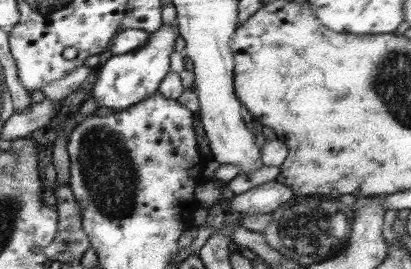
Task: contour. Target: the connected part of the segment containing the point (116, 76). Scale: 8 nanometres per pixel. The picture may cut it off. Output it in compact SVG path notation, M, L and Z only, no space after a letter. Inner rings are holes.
M163 24L157 31L148 34L148 42L144 46L126 54L104 57L99 65L99 78L93 86L92 97L98 107L123 111L158 92L164 77L171 71L169 55L173 53L175 40L180 36L179 25Z

